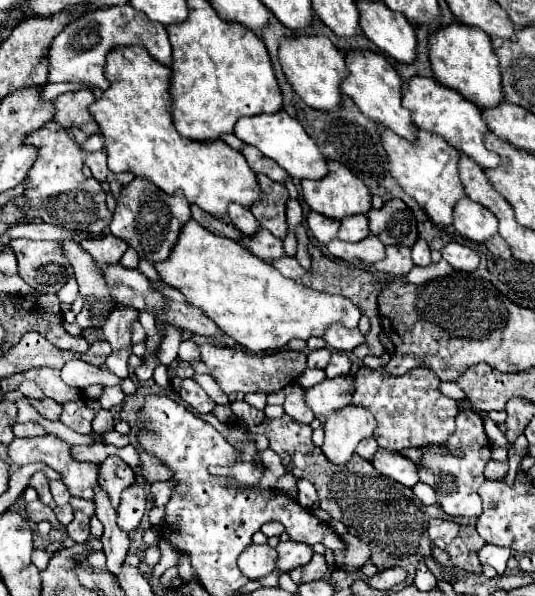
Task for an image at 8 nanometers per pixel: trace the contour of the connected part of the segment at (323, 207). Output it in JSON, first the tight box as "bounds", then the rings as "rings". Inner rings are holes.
{"bounds":[302,160,372,220],"rings":[[[328,160],[328,170],[330,172],[320,180],[302,180],[302,198],[310,206],[310,210],[316,210],[336,220],[350,214],[366,214],[372,208],[372,204],[370,204],[370,192],[364,186],[364,182],[336,160]]]}

